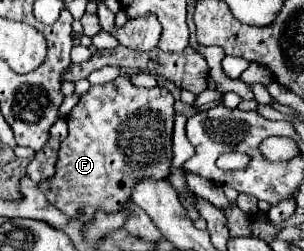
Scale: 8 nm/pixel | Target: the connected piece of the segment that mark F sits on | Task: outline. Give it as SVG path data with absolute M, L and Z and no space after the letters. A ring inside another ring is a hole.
M121 75L105 85L91 85L87 93L81 95L79 103L67 117L69 135L61 143L59 161L55 165L57 173L53 179L39 183L39 189L47 195L49 203L55 205L65 215L87 223L97 209L117 213L119 205L129 201L131 189L141 179L165 179L171 169L171 131L173 131L173 97L167 89L143 89L135 87L129 75Z

